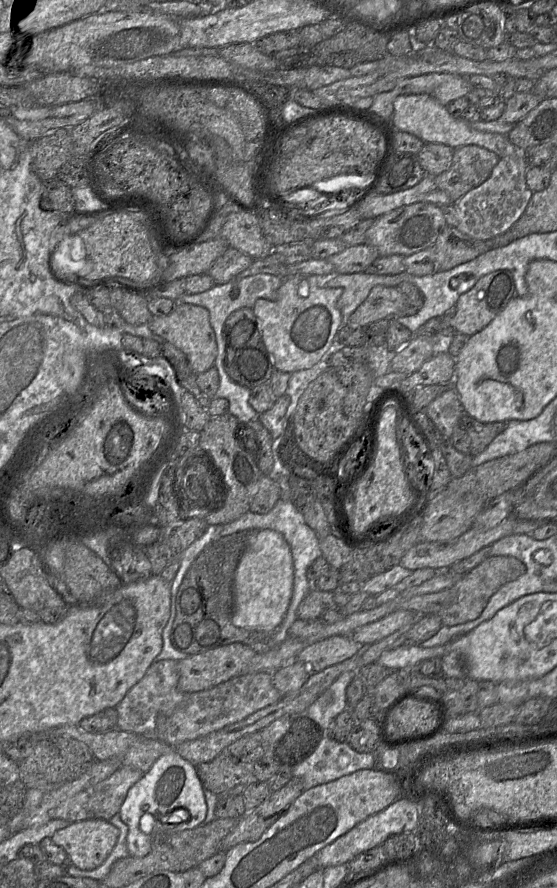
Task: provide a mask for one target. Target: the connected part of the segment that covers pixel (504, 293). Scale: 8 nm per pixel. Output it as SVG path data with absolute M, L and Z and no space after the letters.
M508 270L482 276L457 300L451 328L456 333L468 336L479 332L494 320L514 296L514 279Z

